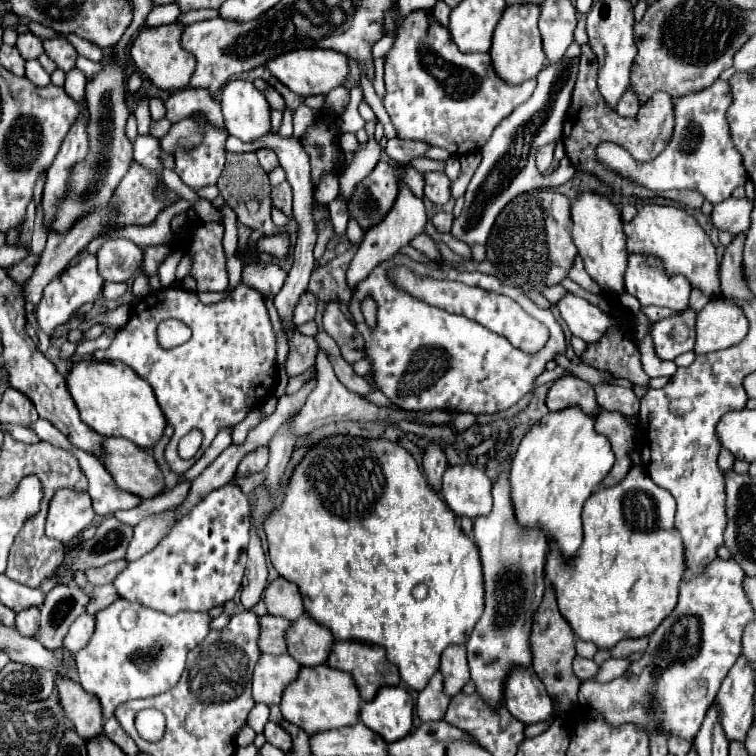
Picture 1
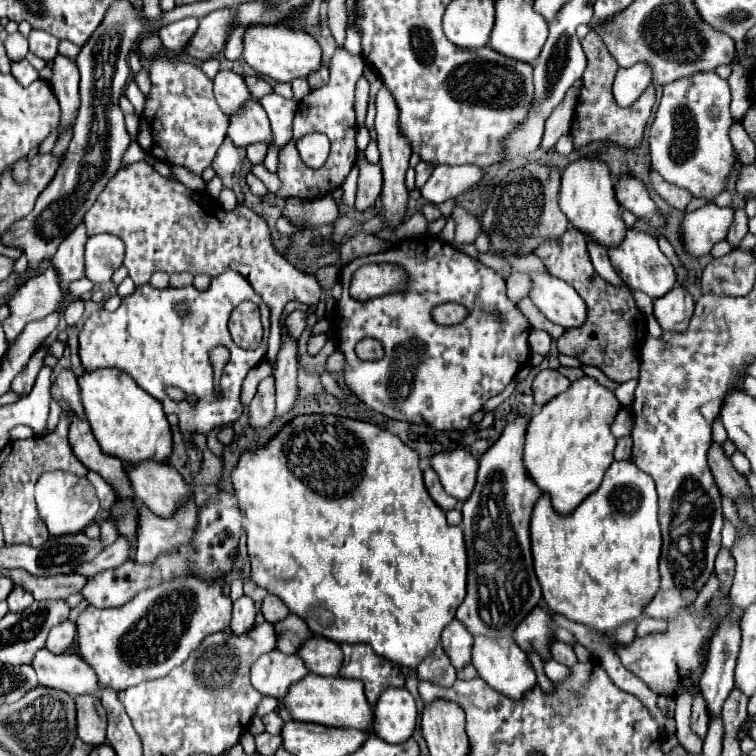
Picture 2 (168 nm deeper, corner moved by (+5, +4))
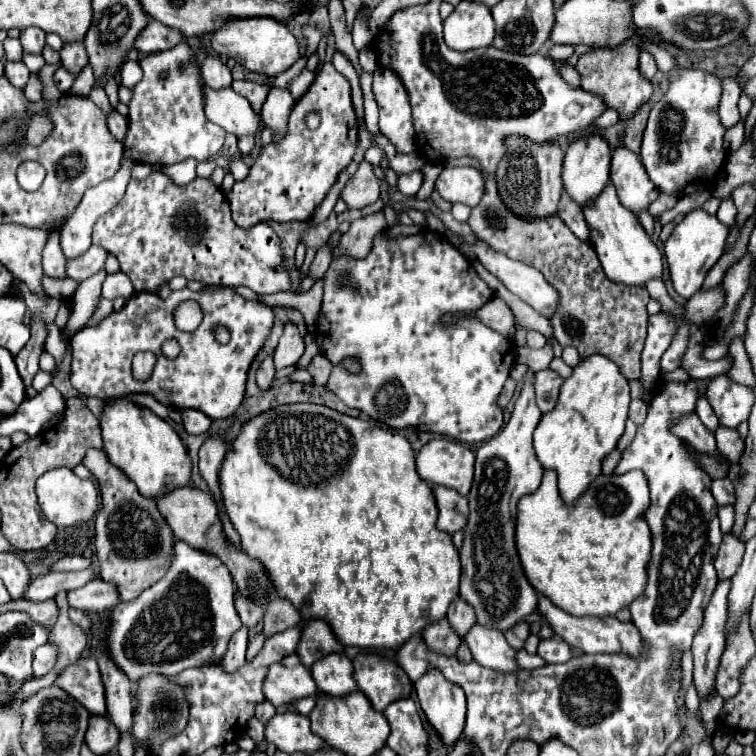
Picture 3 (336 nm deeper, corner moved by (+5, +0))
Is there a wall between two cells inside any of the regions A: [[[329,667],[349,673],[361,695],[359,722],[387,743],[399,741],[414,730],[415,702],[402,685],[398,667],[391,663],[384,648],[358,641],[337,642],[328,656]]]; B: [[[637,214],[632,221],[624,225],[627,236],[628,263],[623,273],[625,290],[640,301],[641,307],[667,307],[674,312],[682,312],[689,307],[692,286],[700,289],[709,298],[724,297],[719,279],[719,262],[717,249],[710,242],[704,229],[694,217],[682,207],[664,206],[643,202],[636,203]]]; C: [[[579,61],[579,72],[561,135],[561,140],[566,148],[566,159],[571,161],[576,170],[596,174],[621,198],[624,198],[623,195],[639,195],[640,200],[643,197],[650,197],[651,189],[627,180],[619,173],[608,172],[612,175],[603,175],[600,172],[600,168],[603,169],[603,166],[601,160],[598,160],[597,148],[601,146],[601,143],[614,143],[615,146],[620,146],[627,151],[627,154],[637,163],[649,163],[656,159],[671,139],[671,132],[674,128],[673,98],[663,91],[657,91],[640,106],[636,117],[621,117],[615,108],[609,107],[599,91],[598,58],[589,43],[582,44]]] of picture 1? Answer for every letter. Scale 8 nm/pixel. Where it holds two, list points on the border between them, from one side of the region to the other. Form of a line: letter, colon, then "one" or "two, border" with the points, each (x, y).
A: two, border (401, 685), (384, 686), (371, 700), (362, 702)
B: two, border (628, 254), (634, 252), (654, 255), (669, 273), (681, 274), (691, 286)
C: one

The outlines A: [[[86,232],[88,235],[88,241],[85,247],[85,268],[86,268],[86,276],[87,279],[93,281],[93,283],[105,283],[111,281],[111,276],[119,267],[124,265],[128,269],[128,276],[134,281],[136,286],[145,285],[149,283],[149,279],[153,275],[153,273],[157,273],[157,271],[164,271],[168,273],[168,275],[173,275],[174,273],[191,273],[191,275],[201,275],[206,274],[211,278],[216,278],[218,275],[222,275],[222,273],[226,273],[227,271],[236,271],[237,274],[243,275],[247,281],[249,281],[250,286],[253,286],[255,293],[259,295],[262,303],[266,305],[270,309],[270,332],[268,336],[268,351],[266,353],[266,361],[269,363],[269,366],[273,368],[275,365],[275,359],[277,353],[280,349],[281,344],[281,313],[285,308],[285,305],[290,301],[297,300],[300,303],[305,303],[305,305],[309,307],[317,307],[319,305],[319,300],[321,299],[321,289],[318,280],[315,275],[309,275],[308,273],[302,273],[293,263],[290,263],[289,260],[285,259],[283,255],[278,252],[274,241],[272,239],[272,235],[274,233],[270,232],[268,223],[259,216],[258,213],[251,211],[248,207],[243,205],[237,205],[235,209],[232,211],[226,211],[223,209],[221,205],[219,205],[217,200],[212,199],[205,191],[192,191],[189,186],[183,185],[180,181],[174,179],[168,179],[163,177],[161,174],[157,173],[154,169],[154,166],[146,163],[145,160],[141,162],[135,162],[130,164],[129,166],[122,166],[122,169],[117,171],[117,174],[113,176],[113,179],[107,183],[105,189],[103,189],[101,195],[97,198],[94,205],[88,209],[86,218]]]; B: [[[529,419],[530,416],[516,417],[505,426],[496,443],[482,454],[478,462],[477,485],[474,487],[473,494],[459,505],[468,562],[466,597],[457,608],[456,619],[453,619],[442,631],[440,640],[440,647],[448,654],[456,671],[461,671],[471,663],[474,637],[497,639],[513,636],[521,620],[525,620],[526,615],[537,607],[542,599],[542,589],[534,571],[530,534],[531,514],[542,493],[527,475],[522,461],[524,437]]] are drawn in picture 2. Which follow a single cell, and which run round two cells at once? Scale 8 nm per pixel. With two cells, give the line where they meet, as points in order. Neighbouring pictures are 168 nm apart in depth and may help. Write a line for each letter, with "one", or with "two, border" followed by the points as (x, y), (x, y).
A: two, border (88, 237), (94, 233), (115, 234), (124, 243), (123, 264)
B: two, border (456, 617), (464, 628), (473, 638)

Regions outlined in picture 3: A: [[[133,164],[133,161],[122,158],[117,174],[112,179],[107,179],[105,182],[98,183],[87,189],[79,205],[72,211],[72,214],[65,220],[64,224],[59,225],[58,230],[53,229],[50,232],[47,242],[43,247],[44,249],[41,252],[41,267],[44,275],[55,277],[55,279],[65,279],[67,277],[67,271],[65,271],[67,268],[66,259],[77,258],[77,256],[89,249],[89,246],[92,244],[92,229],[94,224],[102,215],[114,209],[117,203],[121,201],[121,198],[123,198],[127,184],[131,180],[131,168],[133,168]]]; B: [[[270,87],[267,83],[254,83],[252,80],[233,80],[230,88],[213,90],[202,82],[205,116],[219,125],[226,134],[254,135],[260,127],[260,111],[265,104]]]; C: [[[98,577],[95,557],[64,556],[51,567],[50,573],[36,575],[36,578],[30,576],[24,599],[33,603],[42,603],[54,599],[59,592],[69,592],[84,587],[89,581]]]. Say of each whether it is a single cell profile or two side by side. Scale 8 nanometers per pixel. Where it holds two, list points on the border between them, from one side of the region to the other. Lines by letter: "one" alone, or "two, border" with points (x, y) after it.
A: two, border (58, 229), (60, 236), (59, 245), (67, 258)
B: two, border (229, 88), (240, 94), (258, 115)
C: two, border (94, 563), (79, 570), (50, 572)

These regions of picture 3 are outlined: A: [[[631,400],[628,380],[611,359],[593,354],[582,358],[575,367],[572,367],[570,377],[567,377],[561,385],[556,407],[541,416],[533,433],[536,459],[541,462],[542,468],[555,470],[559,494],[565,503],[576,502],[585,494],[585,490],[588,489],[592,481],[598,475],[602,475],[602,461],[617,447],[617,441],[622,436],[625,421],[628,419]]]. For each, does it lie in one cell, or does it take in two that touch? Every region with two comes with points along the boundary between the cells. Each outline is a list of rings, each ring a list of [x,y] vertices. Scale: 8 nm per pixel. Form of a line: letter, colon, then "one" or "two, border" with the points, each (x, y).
A: one

